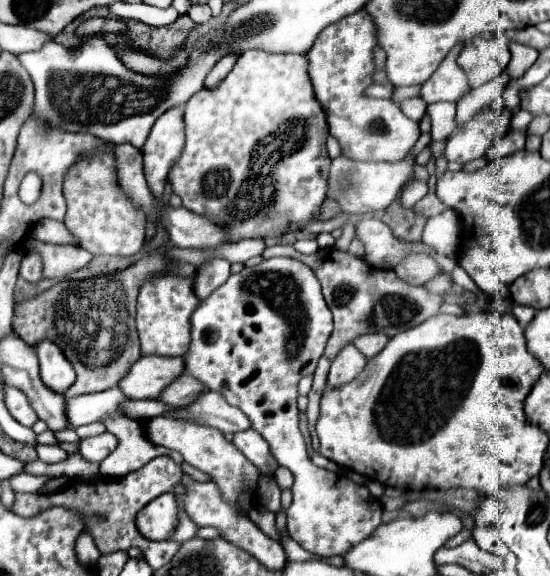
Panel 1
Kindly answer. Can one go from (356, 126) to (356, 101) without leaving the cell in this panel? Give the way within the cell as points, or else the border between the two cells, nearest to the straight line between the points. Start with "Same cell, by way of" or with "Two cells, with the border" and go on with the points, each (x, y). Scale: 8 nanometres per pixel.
Same cell, by way of (358, 114)

